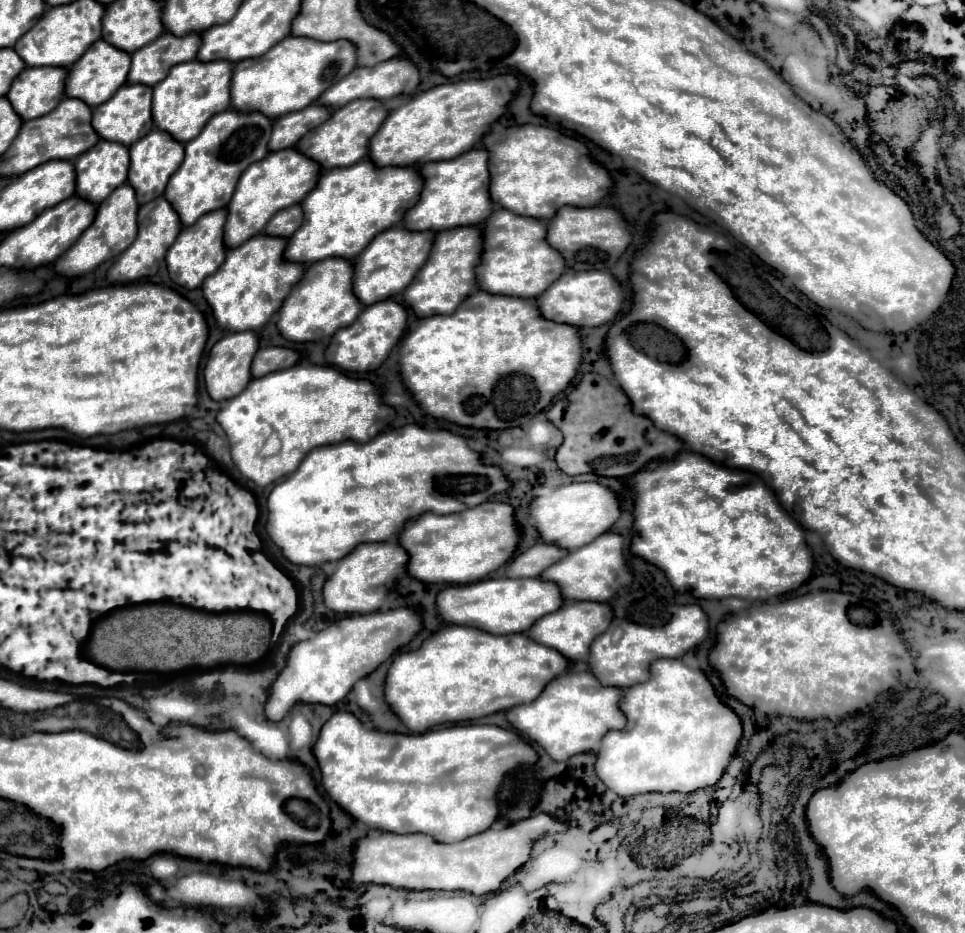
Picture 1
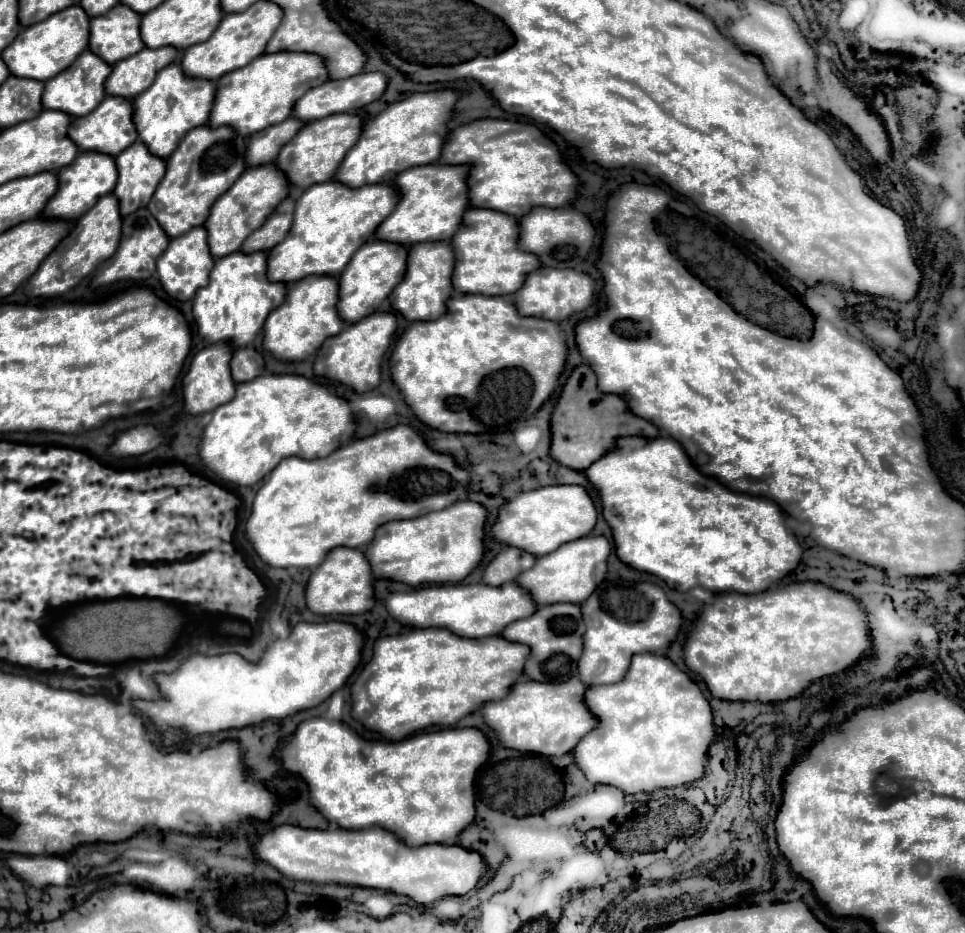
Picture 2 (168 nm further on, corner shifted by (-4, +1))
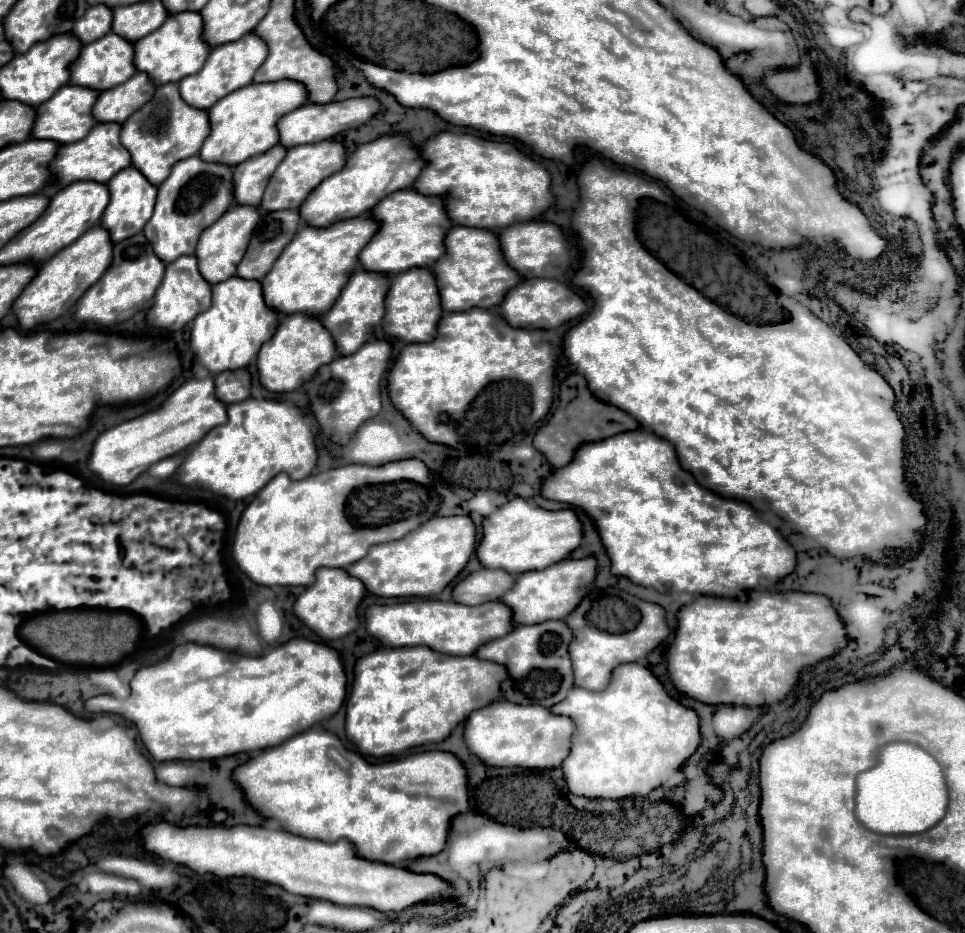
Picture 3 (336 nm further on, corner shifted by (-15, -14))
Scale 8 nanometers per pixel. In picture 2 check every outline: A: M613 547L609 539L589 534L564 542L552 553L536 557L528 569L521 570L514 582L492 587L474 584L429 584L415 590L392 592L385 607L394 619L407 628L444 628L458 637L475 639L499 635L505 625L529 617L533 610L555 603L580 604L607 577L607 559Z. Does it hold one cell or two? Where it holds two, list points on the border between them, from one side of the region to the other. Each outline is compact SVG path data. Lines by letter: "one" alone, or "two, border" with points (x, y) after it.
A: two, border (513, 582), (526, 594), (537, 607)

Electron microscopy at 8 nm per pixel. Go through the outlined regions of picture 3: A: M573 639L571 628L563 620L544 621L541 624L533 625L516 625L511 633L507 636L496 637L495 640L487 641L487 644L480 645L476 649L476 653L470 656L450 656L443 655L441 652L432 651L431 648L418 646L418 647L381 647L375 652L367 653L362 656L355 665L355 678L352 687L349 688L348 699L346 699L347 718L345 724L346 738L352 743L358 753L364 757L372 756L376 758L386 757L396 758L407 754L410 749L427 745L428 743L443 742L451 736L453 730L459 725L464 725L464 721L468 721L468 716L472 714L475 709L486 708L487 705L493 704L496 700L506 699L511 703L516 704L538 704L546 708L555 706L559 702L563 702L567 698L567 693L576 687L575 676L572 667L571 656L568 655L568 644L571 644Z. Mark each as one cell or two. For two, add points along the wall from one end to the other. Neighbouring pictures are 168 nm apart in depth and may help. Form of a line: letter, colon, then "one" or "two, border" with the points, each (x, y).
A: two, border (473, 655), (501, 663), (506, 668), (507, 675), (500, 682), (500, 694), (503, 697)

